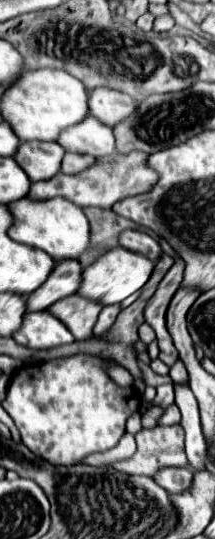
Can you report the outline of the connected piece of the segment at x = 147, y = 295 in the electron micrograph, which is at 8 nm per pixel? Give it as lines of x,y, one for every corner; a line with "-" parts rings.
164,254
164,256
158,260
158,264
156,264
156,268
154,268
154,272
152,272
152,276
150,276
150,280
148,280
146,286
142,288
140,298
138,298
132,306
124,308
124,310
118,314
116,322
112,324
112,328
110,328
106,334
94,336
94,338
84,340
84,342
72,342
70,346
60,346
60,348
52,350
52,360
54,360
54,358
66,358
66,356
72,356
72,354
78,354
78,352
82,352
82,354
92,354
92,356
100,356
100,358
112,358
114,362
118,362
118,364
122,364
124,368
128,368
130,374
132,374
136,380
144,380
144,378
142,378
142,370
140,370
138,360
136,360
136,348
134,348
134,344
138,342
138,326
144,324
144,316
142,316
144,306
148,304
148,300
152,298
152,294
156,292
160,280
166,276
166,272
172,268
172,264
174,264
174,258
170,258
168,254

